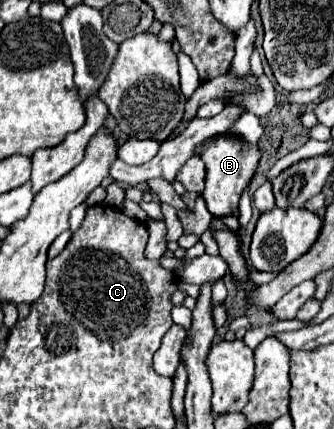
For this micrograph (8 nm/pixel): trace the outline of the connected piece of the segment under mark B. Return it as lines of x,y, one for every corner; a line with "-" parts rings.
213,136
207,140
207,146
201,154
205,166
207,166
207,178
205,178
205,190
203,190
203,200
207,202
209,212
215,218
225,218
231,214
237,214
239,210
239,200
243,190
249,186
255,168
259,164
259,148
257,146
245,146
239,138
235,136

